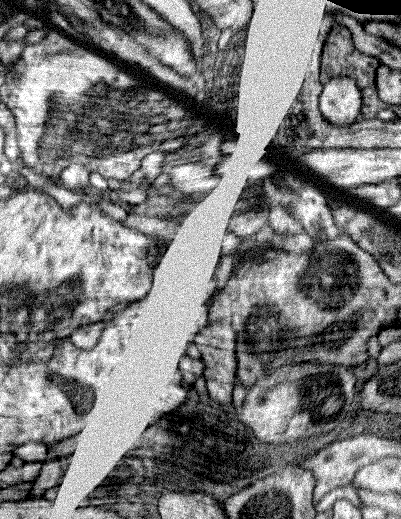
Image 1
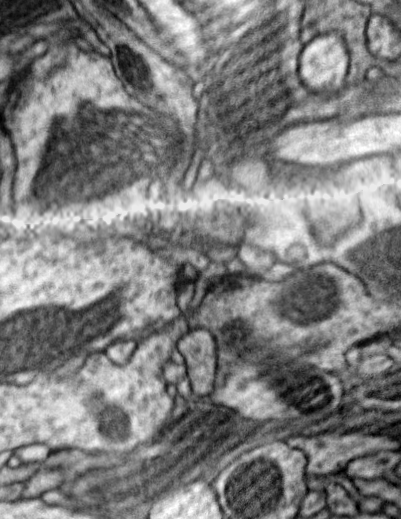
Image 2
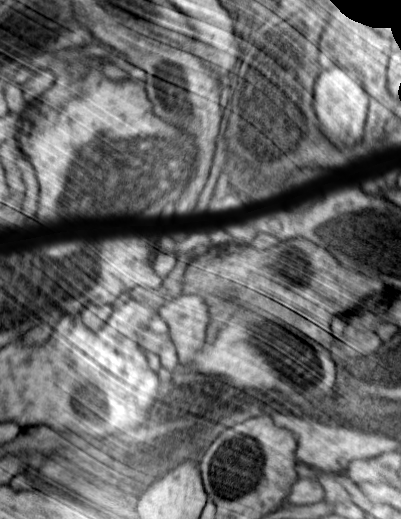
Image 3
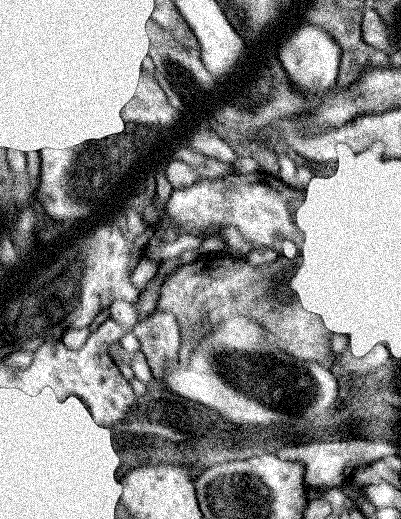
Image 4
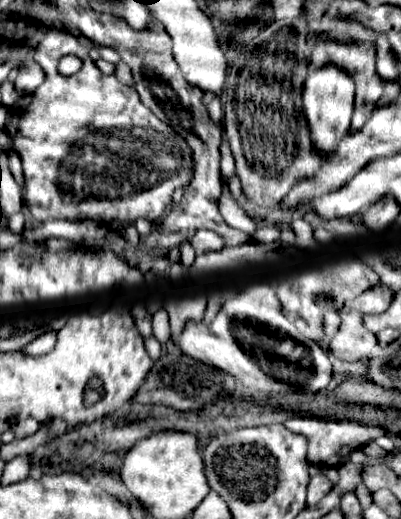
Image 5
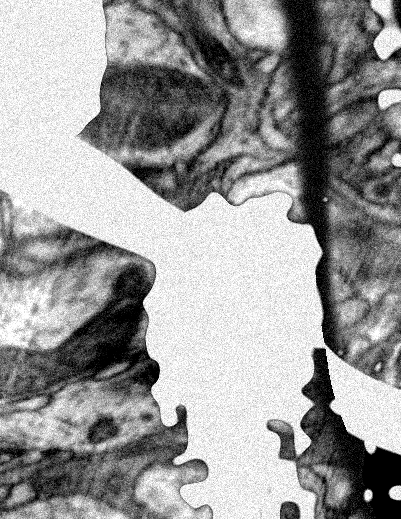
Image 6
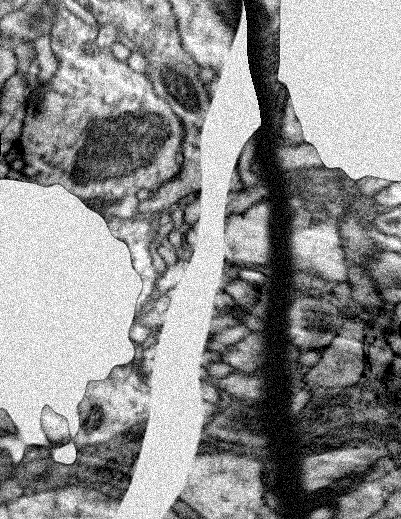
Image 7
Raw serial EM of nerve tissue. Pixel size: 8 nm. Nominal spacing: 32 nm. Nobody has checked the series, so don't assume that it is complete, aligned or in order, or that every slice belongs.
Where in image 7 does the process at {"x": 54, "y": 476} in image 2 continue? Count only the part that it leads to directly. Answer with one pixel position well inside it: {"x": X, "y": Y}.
{"x": 10, "y": 489}

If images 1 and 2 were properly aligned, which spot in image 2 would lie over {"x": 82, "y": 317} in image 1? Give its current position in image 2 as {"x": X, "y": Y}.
{"x": 116, "y": 333}

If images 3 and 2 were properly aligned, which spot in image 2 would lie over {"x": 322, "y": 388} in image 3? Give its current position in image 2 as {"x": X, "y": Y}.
{"x": 329, "y": 408}

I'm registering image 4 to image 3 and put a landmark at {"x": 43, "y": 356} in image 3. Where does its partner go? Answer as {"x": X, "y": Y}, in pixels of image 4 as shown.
{"x": 31, "y": 374}

